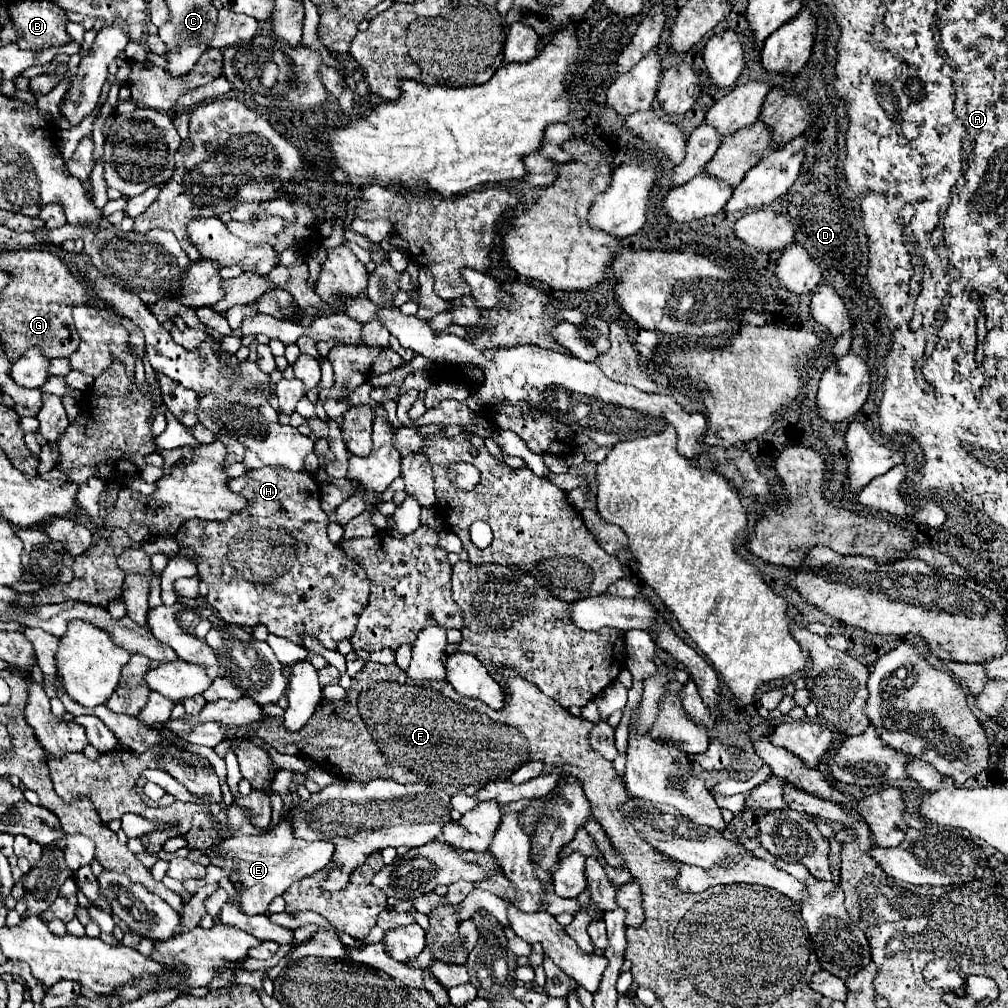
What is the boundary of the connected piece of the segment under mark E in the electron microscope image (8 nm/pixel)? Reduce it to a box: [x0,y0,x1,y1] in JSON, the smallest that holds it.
[202,819,334,915]

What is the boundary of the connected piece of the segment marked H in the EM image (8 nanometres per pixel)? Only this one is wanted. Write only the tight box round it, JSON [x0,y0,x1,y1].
[174,467,368,649]

